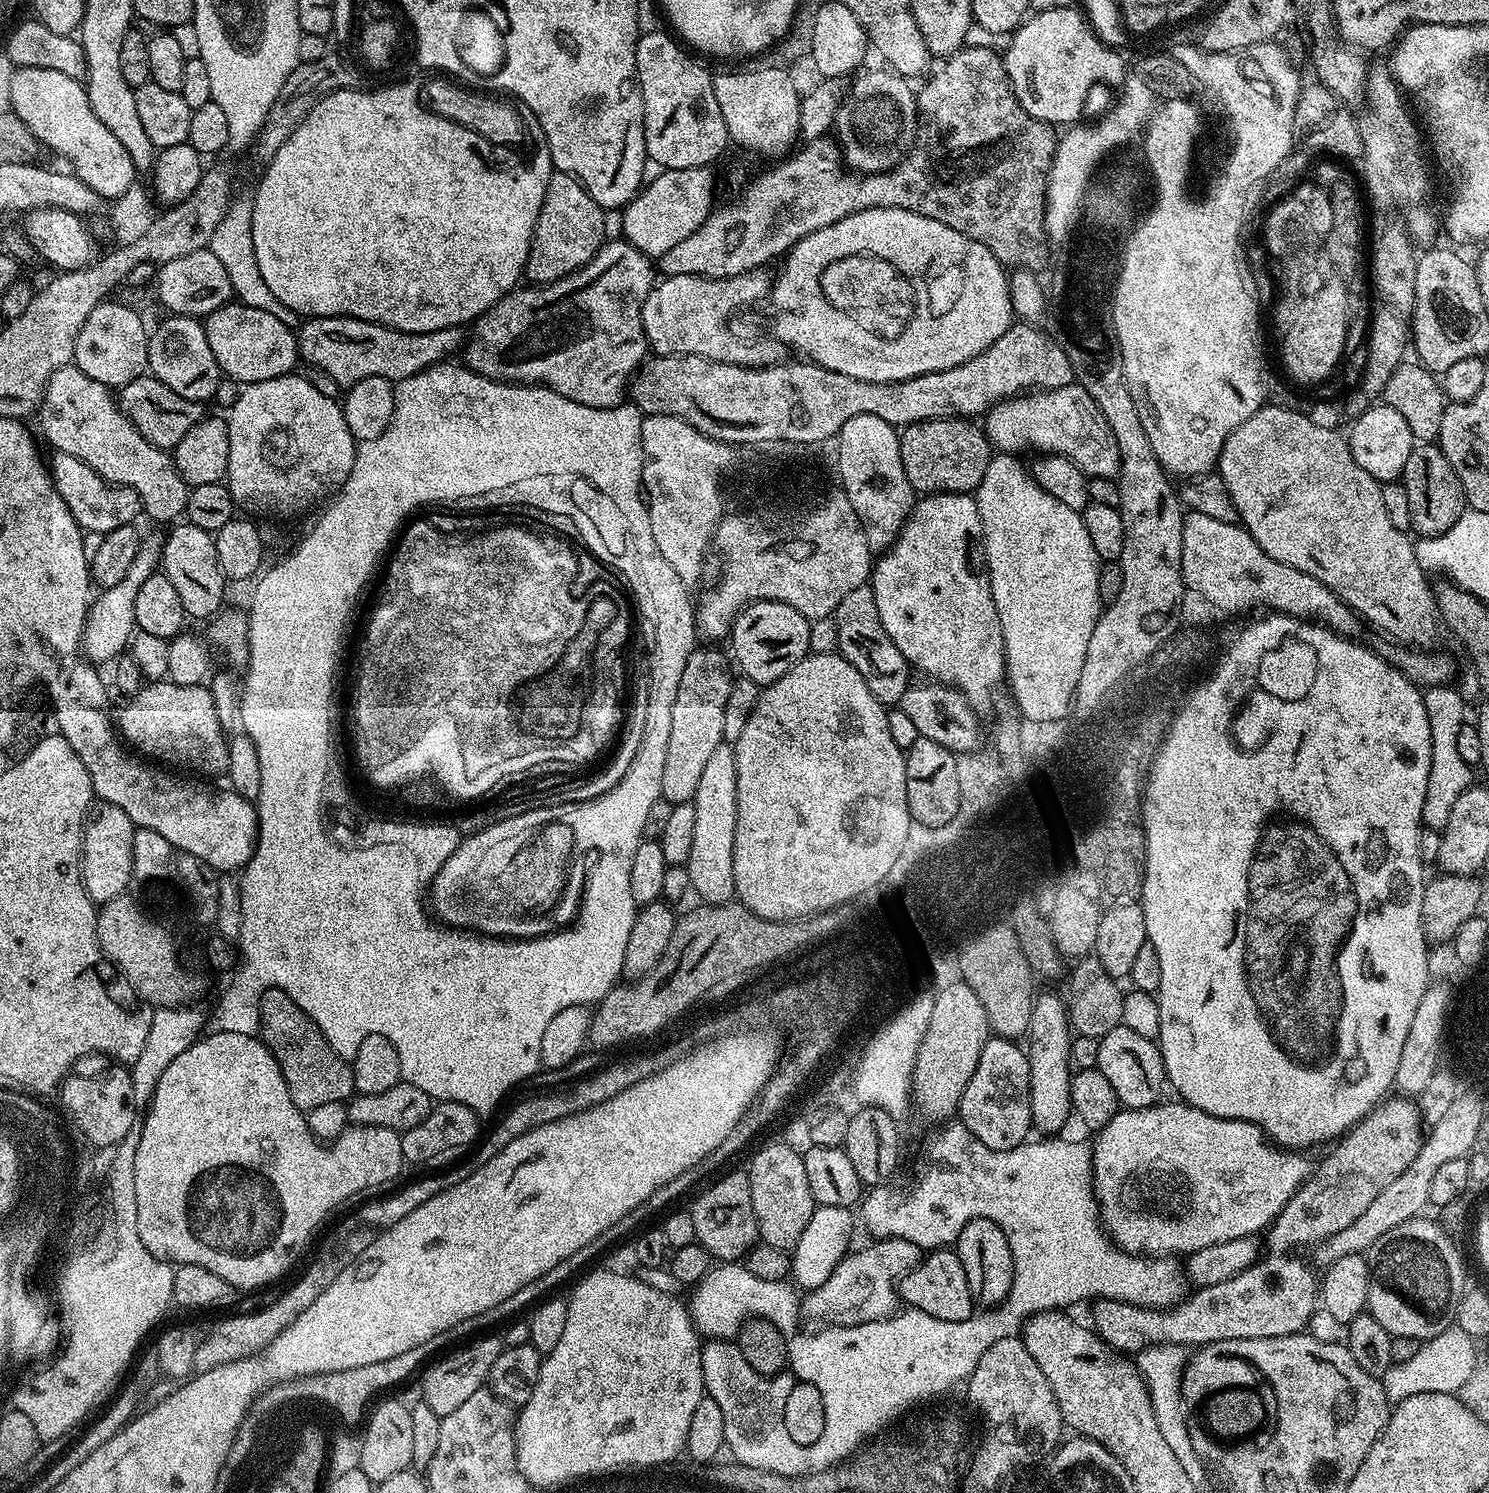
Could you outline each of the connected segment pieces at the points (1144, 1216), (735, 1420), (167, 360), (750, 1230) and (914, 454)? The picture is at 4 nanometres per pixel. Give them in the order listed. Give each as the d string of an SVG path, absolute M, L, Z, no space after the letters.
M1157 1102L1151 1108L1129 1108L1121 1110L1106 1122L1104 1128L1095 1133L1096 1144L1092 1150L1092 1187L1094 1199L1100 1210L1100 1222L1113 1244L1123 1252L1143 1254L1157 1258L1180 1258L1189 1252L1202 1250L1204 1246L1214 1246L1218 1242L1230 1242L1234 1238L1256 1236L1263 1233L1275 1221L1276 1216L1286 1206L1292 1195L1304 1185L1310 1175L1310 1164L1303 1151L1281 1148L1269 1142L1264 1131L1248 1120L1227 1120L1206 1114L1197 1108L1190 1108L1183 1102L1164 1104Z
M709 1339L701 1347L702 1378L707 1396L718 1402L722 1410L724 1444L732 1451L731 1459L755 1469L784 1474L784 1466L789 1463L789 1454L796 1444L786 1431L786 1398L798 1382L791 1371L785 1370L777 1376L763 1376L742 1358L739 1348L732 1340Z
M169 315L168 320L160 324L157 332L148 337L147 371L158 378L174 394L182 398L190 398L190 402L204 404L211 401L218 388L222 373L214 358L214 350L210 350L208 335L203 323L195 316Z
M747 1171L732 1172L716 1180L690 1205L694 1218L696 1243L720 1262L736 1262L747 1256L758 1243L760 1231L754 1218L754 1202L750 1202L750 1182Z
M968 418L927 420L917 424L909 424L900 432L900 449L902 450L902 470L906 470L906 478L910 478L912 489L920 494L975 493L977 486L982 482L982 474L986 474L986 466L994 455L994 449L988 443L988 433L979 423Z

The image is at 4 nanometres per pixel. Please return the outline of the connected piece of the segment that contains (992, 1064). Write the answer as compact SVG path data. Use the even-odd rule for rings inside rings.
M993 1035L982 1046L982 1054L978 1058L978 1066L974 1066L974 1074L970 1074L970 1082L966 1082L966 1090L960 1099L958 1109L959 1123L966 1126L966 1130L970 1130L970 1134L974 1134L974 1138L978 1138L978 1142L982 1142L982 1146L990 1146L990 1150L1010 1150L1017 1148L1019 1144L1025 1143L1029 1139L1028 1132L1033 1131L1032 1115L1030 1114L1030 1094L1028 1093L1028 1083L1030 1082L1030 1062L1028 1061L1028 1053L1023 1047L1019 1048L1016 1040L1006 1040L1002 1036Z

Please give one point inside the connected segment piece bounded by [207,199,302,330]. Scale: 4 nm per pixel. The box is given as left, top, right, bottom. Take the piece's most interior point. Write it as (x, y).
(232, 243)

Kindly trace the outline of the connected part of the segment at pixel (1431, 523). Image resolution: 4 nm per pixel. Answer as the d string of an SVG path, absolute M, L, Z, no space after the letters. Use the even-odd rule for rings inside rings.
M1417 443L1406 461L1402 483L1406 498L1410 498L1411 531L1417 537L1446 534L1446 530L1450 530L1466 511L1462 482L1458 482L1454 466L1446 462L1446 454L1442 454L1439 443Z

